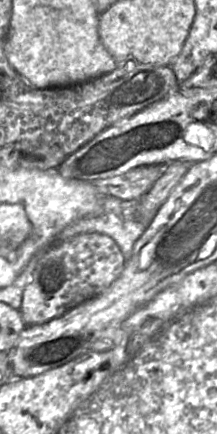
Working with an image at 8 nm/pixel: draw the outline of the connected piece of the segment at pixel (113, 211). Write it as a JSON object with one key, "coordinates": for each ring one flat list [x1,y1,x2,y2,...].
{"coordinates":[[104,196,99,215,83,218,67,226,59,235,63,242,84,233,100,233,111,237,120,248,125,261,133,254,135,242,148,226,137,218,138,200,122,200,114,196]]}

